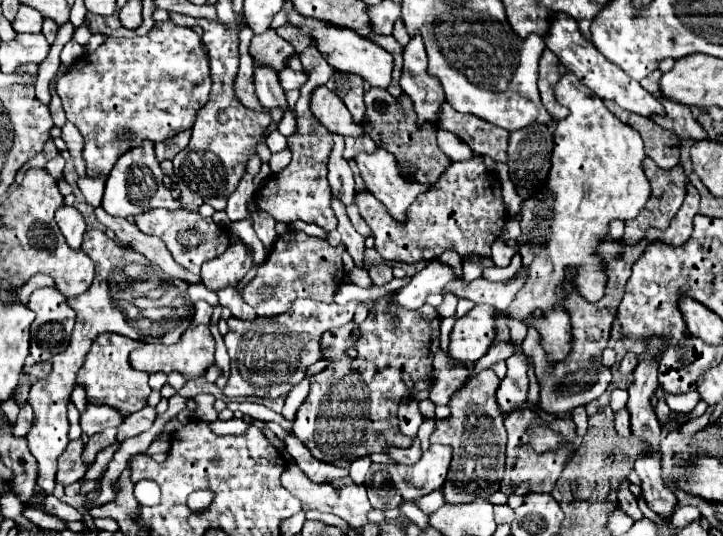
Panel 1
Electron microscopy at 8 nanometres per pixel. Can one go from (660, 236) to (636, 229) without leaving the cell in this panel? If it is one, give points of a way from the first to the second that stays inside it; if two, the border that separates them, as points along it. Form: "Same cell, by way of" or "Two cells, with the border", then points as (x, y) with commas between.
Two cells, with the border (662, 231), (665, 231), (671, 225), (674, 215), (676, 215), (678, 209), (682, 206), (682, 203), (684, 202), (686, 196), (686, 183), (689, 181)

